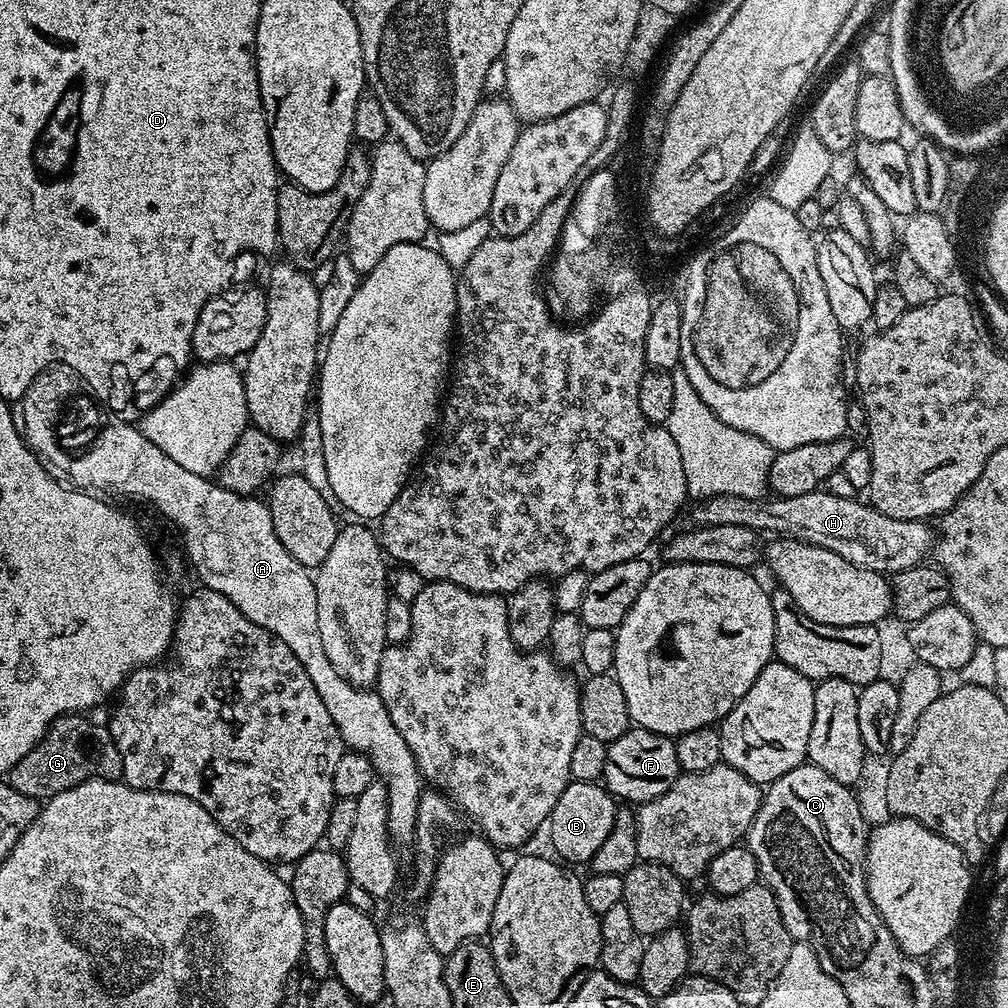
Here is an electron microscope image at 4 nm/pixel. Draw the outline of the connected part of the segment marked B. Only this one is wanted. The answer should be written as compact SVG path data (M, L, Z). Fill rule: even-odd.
M572 780L566 790L562 790L562 798L558 798L546 825L546 833L552 839L552 848L557 852L555 855L569 865L587 865L594 854L598 854L598 846L606 842L610 830L616 825L617 811L617 801L603 783Z

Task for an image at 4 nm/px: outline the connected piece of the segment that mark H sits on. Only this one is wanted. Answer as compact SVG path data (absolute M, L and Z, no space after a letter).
M817 490L810 494L797 496L777 496L765 494L756 500L739 500L737 496L714 496L705 499L692 512L693 525L706 526L746 526L757 534L776 532L777 537L789 540L801 540L814 546L822 546L826 550L834 550L838 558L846 558L846 562L854 562L862 570L874 570L885 574L895 574L902 570L923 565L924 555L934 548L934 528L923 520L903 520L890 518L860 498L838 498L838 494L830 494L826 490Z

